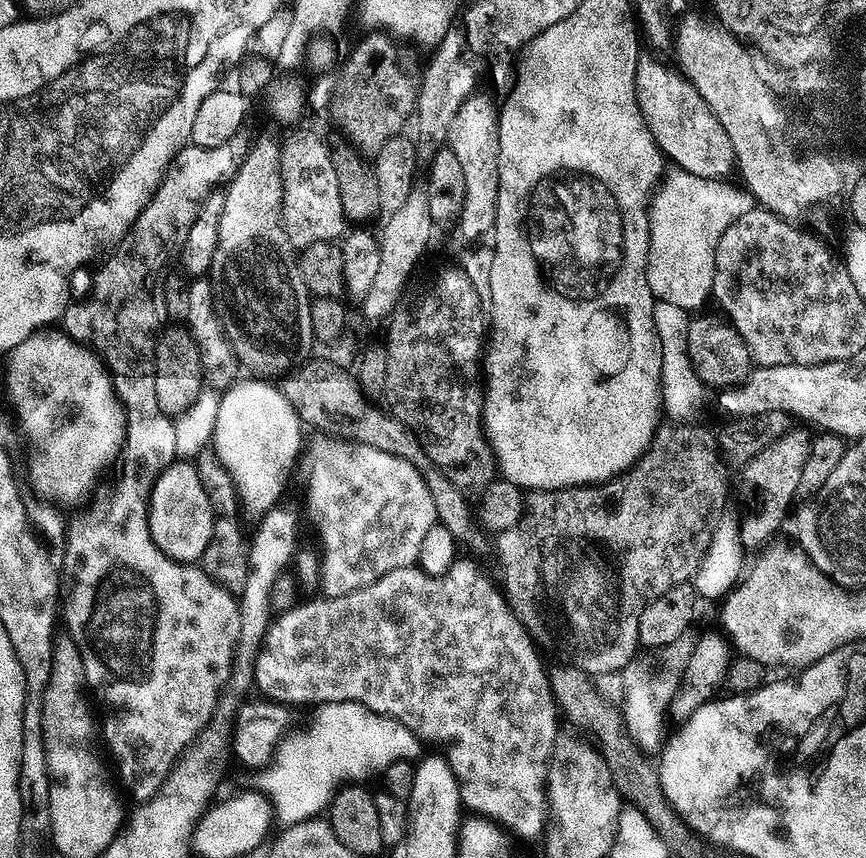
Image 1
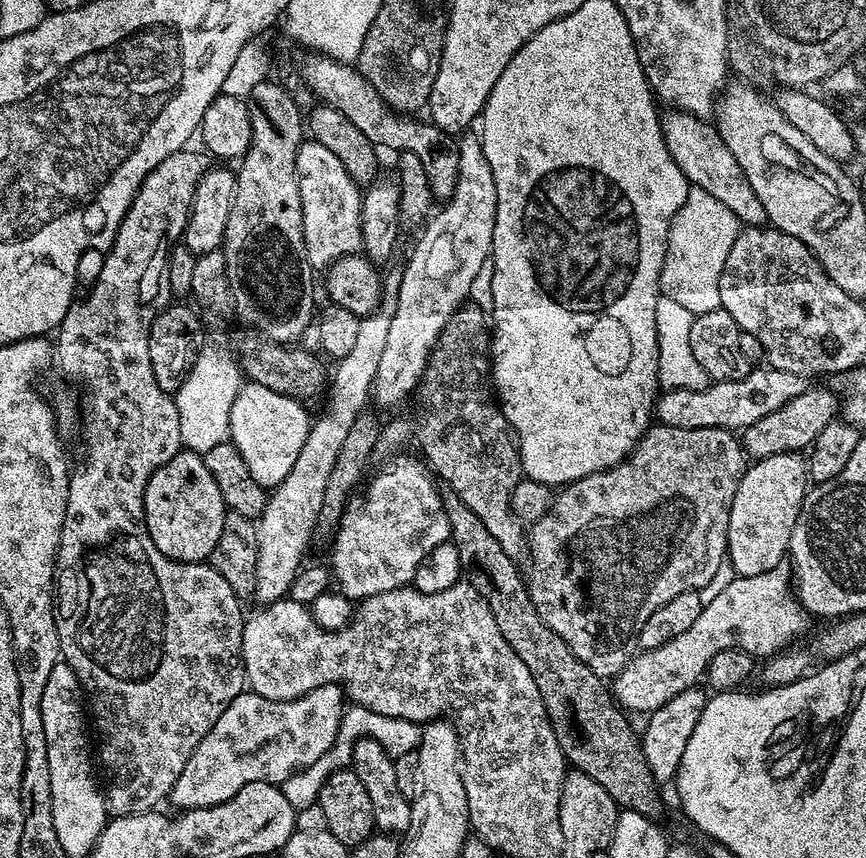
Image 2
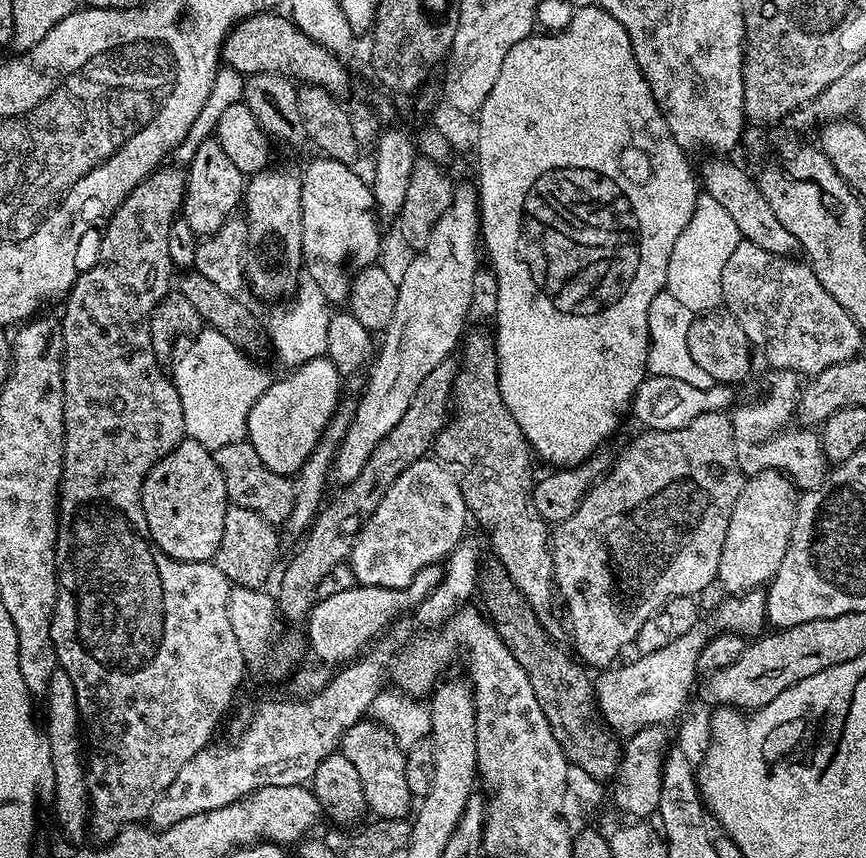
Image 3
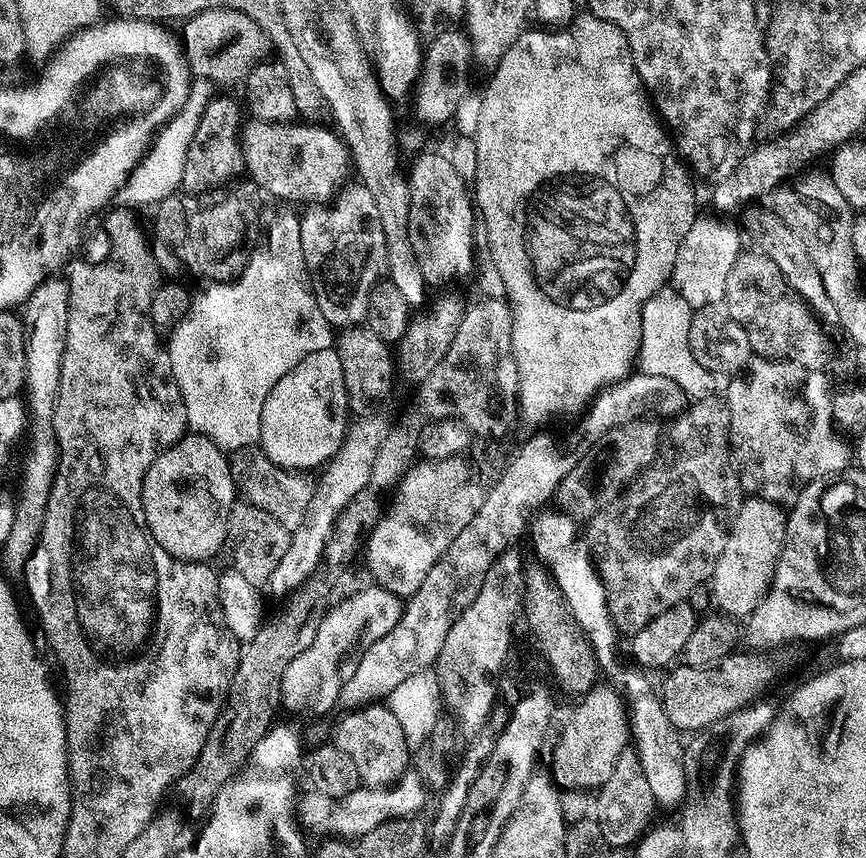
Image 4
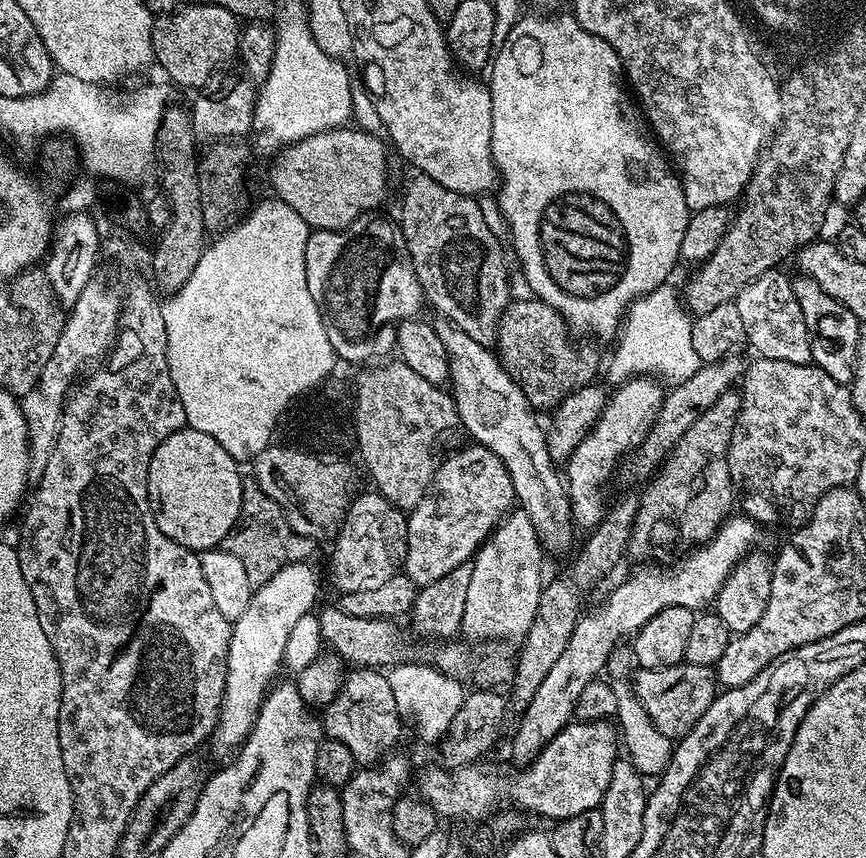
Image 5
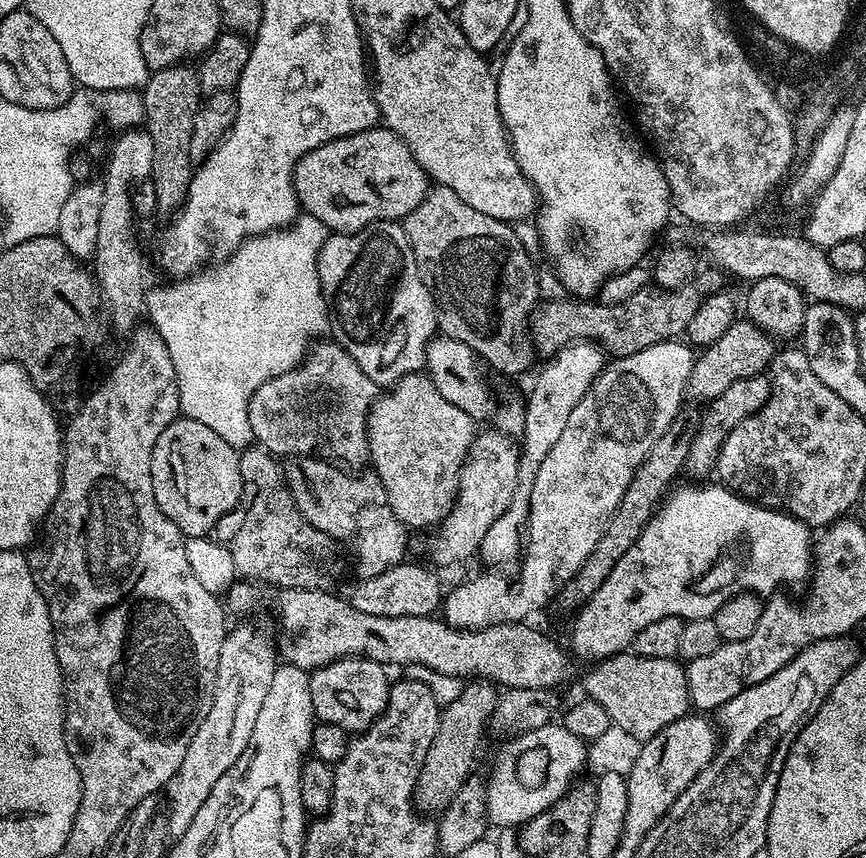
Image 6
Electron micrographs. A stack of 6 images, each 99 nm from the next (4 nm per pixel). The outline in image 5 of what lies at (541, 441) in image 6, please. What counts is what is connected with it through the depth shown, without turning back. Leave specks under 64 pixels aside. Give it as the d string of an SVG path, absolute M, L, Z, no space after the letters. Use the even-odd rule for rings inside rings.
M517 507L509 511L492 529L492 535L480 545L475 556L470 561L470 586L467 589L466 606L462 613L460 632L468 635L472 642L509 642L523 641L534 622L534 614L538 614L538 598L545 583L546 576L540 573L544 564L545 549L530 522L526 510Z

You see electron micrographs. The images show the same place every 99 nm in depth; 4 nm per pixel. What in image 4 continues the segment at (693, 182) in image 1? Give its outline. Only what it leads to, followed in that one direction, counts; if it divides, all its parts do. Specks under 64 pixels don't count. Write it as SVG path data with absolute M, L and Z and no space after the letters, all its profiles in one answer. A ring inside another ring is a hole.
M698 218L694 221L686 238L682 238L682 246L678 246L678 258L674 258L671 287L676 289L693 310L723 301L726 294L726 278L737 257L742 254L741 229L722 222L723 219L716 219L718 220Z

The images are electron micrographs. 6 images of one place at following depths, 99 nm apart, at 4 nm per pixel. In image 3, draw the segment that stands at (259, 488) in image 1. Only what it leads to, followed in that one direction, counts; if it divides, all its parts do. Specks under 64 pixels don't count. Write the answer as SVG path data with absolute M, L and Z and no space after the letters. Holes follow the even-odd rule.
M327 358L307 360L305 364L293 367L291 372L292 376L286 377L285 380L273 379L272 385L264 391L262 398L254 402L248 415L246 433L246 439L254 446L254 450L258 450L258 458L262 458L267 468L283 476L299 472L306 458L310 458L310 454L316 449L329 422L332 421L334 409L338 404L336 399L340 396L340 383L342 383L340 372Z

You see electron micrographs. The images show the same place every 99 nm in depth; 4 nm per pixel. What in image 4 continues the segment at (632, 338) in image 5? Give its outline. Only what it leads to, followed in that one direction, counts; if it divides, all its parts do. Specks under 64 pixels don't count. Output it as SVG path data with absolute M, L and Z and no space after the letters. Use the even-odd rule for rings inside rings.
M671 286L660 288L658 294L654 294L643 307L642 338L637 363L641 373L670 378L685 390L688 397L697 400L715 395L718 380L712 372L699 365L690 351L689 334L693 311L675 288Z

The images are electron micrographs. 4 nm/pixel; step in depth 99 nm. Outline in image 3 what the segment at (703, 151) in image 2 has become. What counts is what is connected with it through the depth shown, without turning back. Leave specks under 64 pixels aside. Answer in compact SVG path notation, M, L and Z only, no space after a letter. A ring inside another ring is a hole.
M732 158L708 159L712 160L698 168L703 191L714 197L726 209L726 214L734 218L734 226L738 226L741 237L754 242L756 246L762 246L762 250L773 252L775 256L791 257L798 248L794 234L790 234L790 230L786 230L786 226L778 222L778 214L770 210L770 202L766 202L759 183L753 177L751 180L734 161L728 160Z

